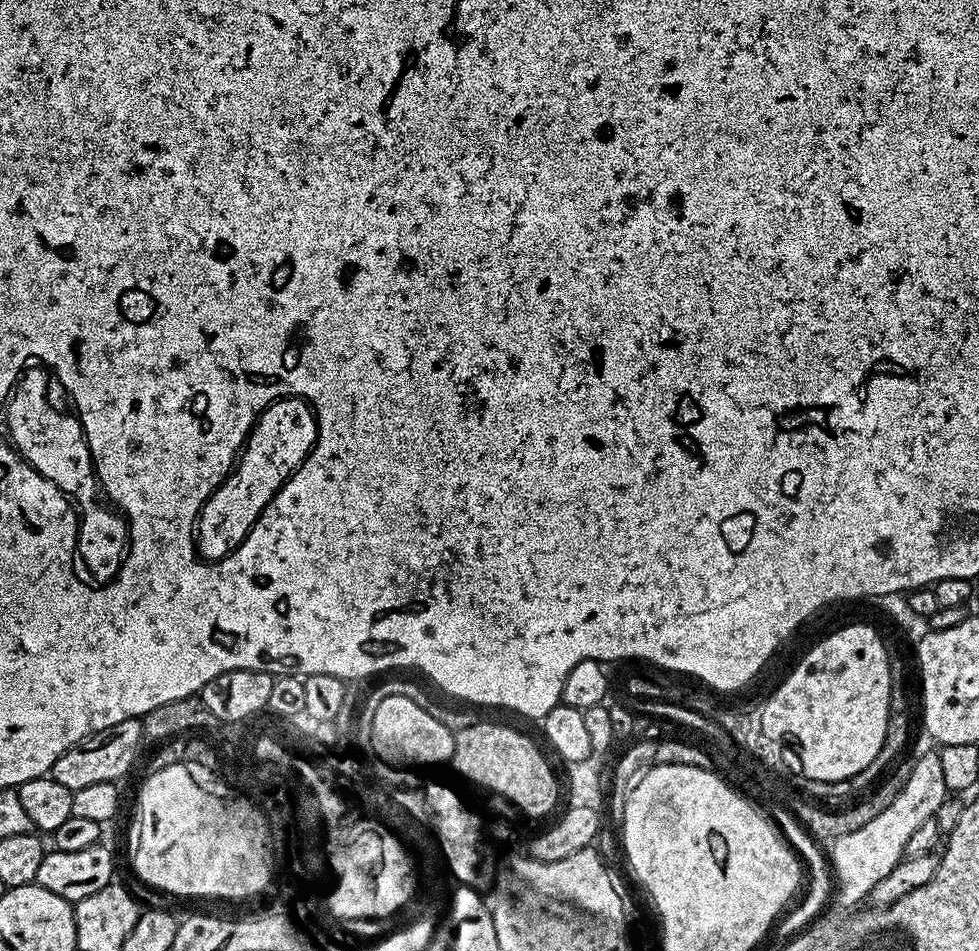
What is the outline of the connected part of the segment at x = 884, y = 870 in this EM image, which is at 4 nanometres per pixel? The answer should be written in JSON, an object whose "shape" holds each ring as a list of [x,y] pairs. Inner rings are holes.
{"shape":[[[926,754],[917,759],[914,766],[914,774],[902,786],[902,794],[878,814],[878,818],[866,822],[858,830],[854,830],[845,836],[835,837],[836,844],[830,848],[830,863],[834,873],[834,880],[838,887],[827,907],[828,920],[836,920],[836,916],[844,916],[844,908],[852,906],[859,909],[863,900],[867,901],[872,895],[874,886],[882,882],[891,874],[900,861],[905,859],[906,844],[918,826],[922,826],[920,820],[926,821],[931,816],[928,814],[928,800],[932,800],[932,780],[936,780],[936,754]]]}

